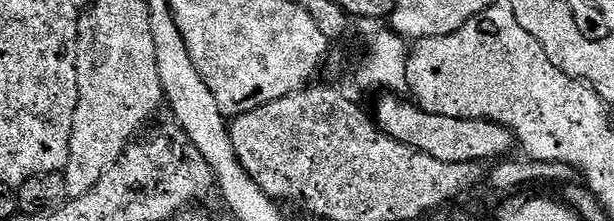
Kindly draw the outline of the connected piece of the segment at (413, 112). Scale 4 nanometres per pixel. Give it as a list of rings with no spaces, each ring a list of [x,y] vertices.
[[[403,96],[380,98],[383,99],[380,100],[379,107],[373,110],[373,117],[379,123],[379,127],[389,136],[393,136],[393,140],[401,140],[401,144],[409,144],[437,160],[445,160],[449,164],[486,163],[487,158],[506,159],[516,149],[515,133],[496,122],[480,118],[437,116],[433,112],[421,109],[414,101]]]

